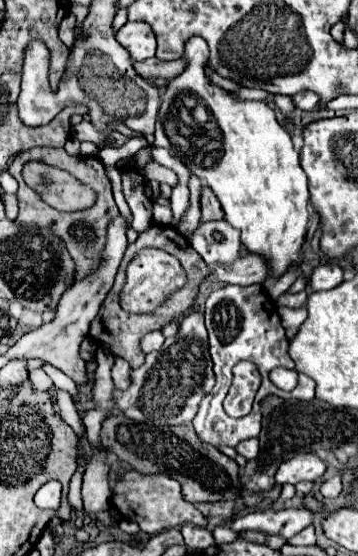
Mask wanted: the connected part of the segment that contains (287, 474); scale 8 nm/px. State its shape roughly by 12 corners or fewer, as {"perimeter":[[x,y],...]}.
{"perimeter":[[317,454],[293,456],[279,466],[275,480],[315,482],[327,464]]}

